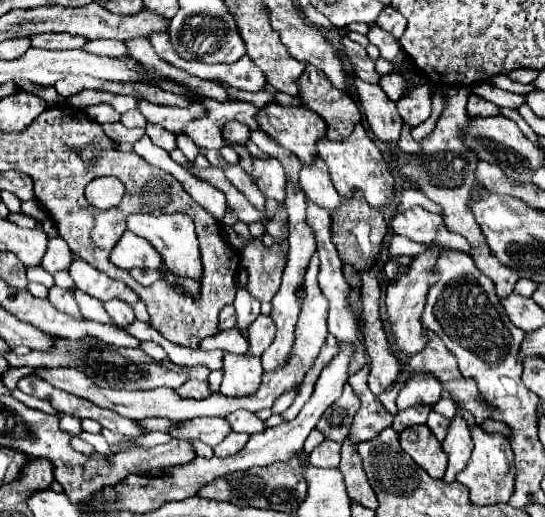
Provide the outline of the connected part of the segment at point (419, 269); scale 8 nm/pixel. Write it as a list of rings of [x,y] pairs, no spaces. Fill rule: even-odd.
[[[437,242],[429,244],[427,250],[423,254],[417,254],[411,258],[411,264],[407,266],[407,272],[397,272],[397,278],[393,282],[387,284],[387,314],[391,320],[391,328],[395,334],[397,344],[405,350],[405,354],[417,354],[423,350],[425,346],[425,328],[421,324],[421,314],[427,302],[427,288],[431,288],[431,284],[435,284],[435,272],[431,272],[431,268],[435,268],[435,252],[439,252],[439,248],[445,248]]]

